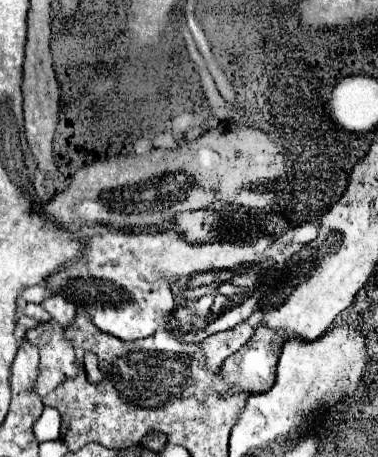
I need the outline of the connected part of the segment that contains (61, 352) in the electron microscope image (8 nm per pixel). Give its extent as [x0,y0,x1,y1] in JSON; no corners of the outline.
[26,320,77,396]

